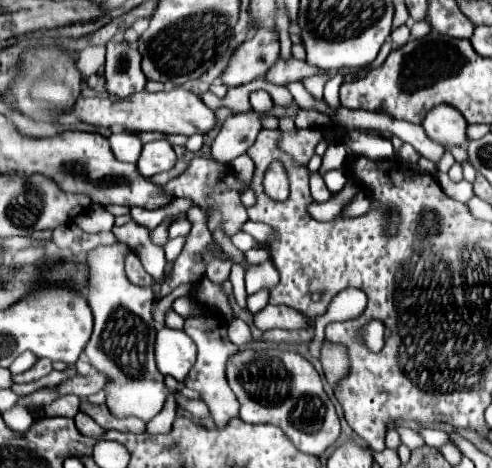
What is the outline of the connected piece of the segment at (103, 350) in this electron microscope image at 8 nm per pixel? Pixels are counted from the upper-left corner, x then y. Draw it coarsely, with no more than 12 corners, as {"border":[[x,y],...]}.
{"border":[[126,245],[88,253],[106,405],[150,421],[168,397],[154,363],[152,287],[124,273]]}

